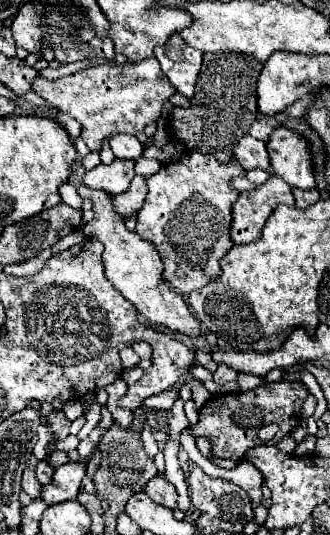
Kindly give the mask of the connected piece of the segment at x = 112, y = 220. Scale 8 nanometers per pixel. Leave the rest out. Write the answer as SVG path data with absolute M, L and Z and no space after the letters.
M87 186L79 188L81 198L93 200L95 218L85 224L83 234L99 240L105 246L103 262L105 262L105 276L111 280L111 284L137 308L137 312L145 318L147 324L155 324L159 328L167 328L177 334L185 334L189 338L201 336L201 324L195 318L195 314L189 310L185 300L173 292L167 282L163 280L163 262L159 258L159 252L151 242L145 242L139 234L129 232L125 228L125 222L117 216L111 204L111 196L103 190L91 190Z

